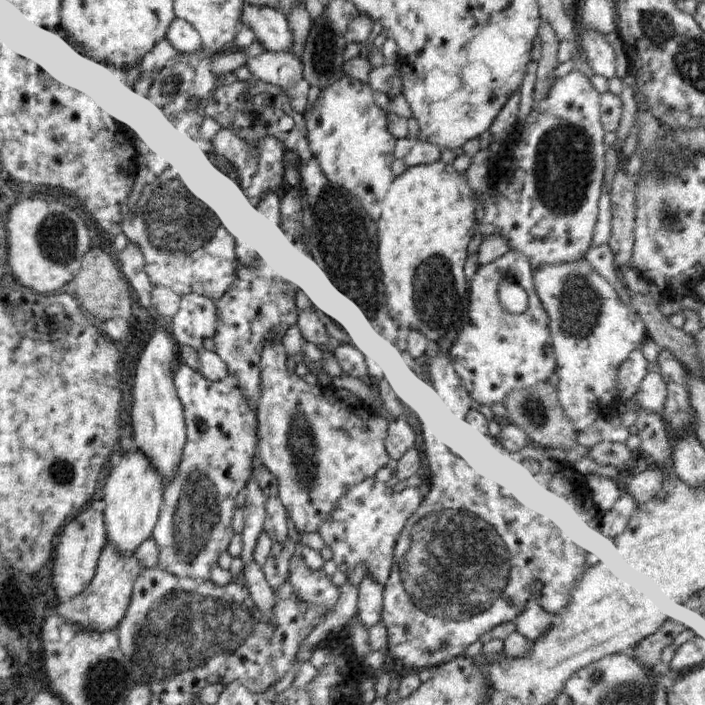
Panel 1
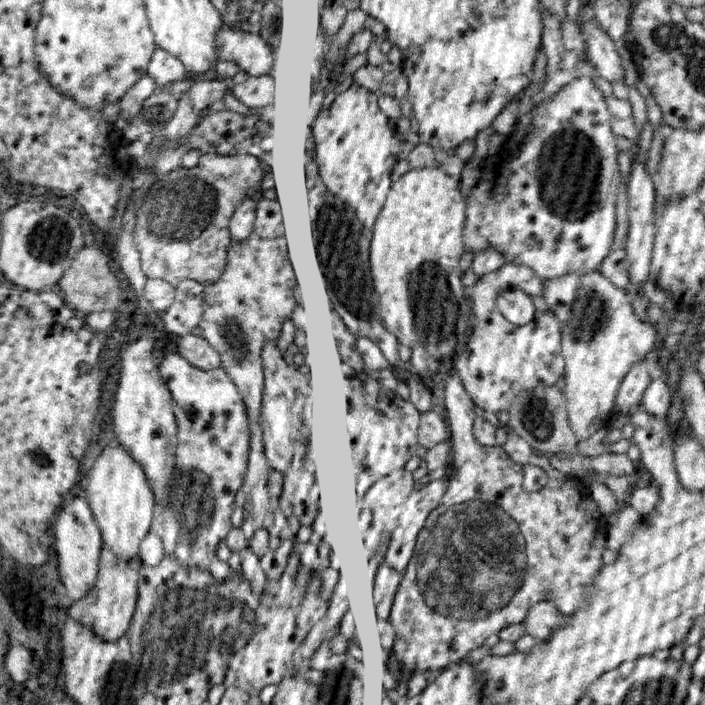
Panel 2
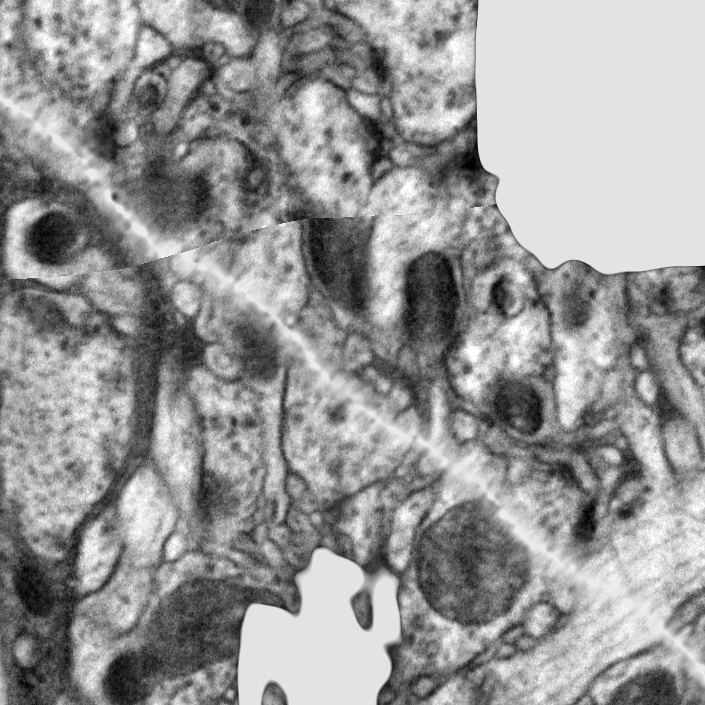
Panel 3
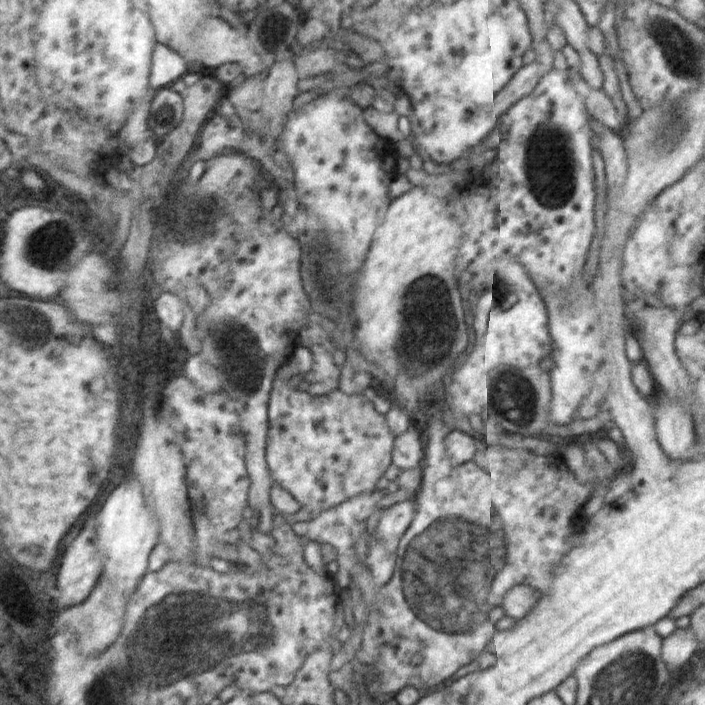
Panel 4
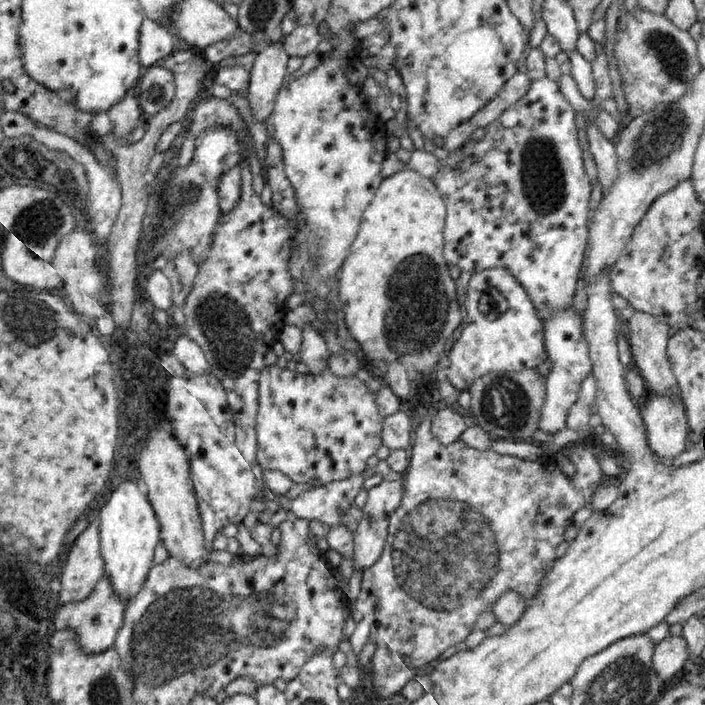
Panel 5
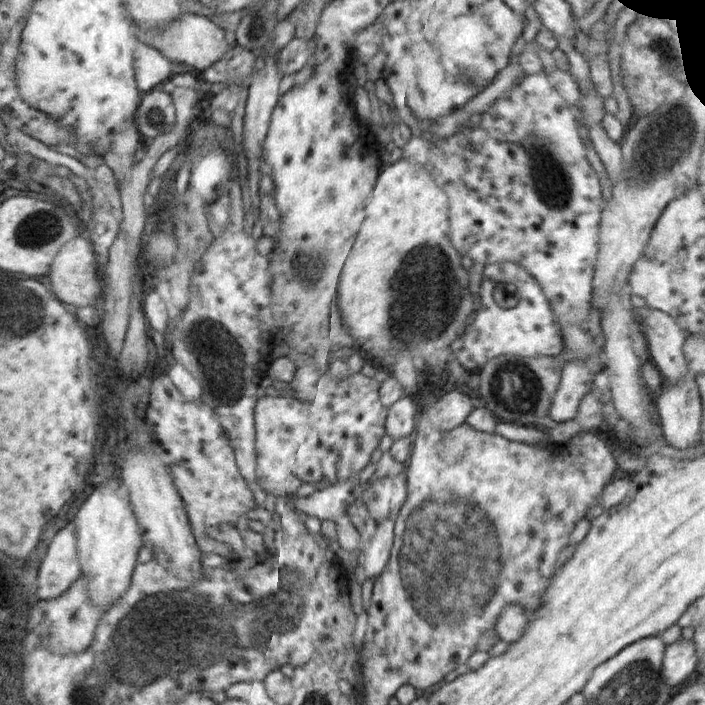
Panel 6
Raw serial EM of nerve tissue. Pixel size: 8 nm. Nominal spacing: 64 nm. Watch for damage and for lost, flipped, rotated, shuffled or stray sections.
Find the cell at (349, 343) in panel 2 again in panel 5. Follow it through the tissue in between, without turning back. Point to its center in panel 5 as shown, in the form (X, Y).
(315, 353)

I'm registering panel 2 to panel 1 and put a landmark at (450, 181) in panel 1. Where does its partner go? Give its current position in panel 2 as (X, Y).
(447, 183)

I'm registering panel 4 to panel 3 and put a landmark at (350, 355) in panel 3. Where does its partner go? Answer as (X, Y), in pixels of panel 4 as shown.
(349, 375)

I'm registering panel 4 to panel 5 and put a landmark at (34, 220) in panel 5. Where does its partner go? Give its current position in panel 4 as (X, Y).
(42, 242)

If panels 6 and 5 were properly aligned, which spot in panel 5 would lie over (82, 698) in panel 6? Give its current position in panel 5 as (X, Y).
(101, 703)

